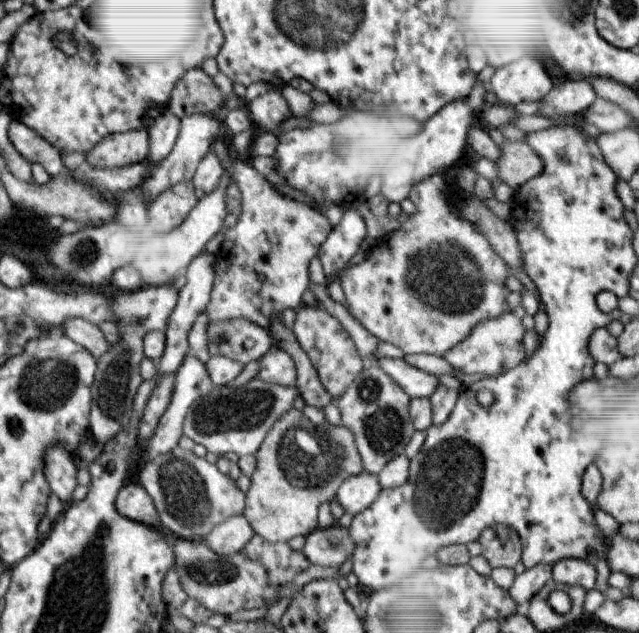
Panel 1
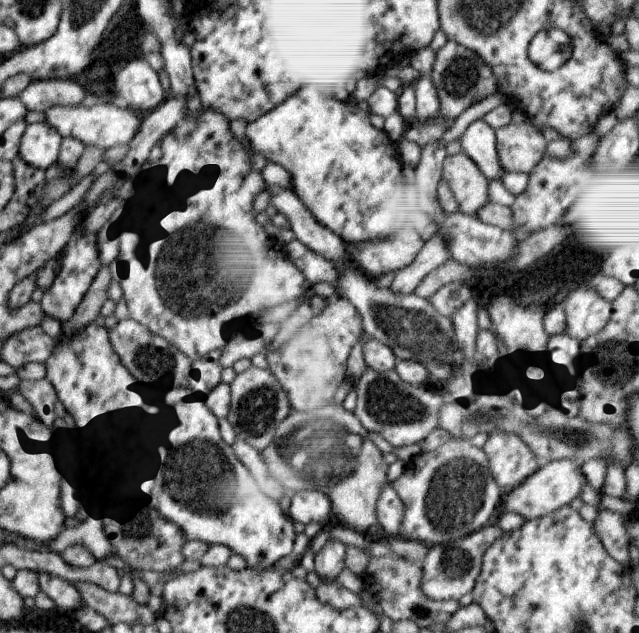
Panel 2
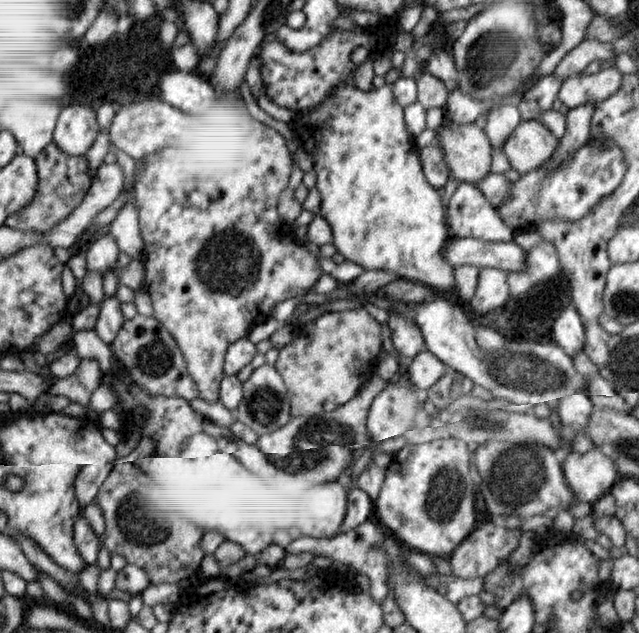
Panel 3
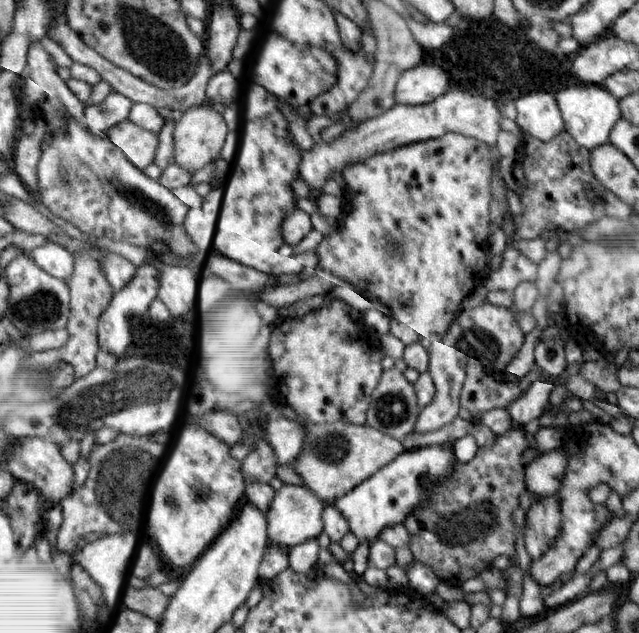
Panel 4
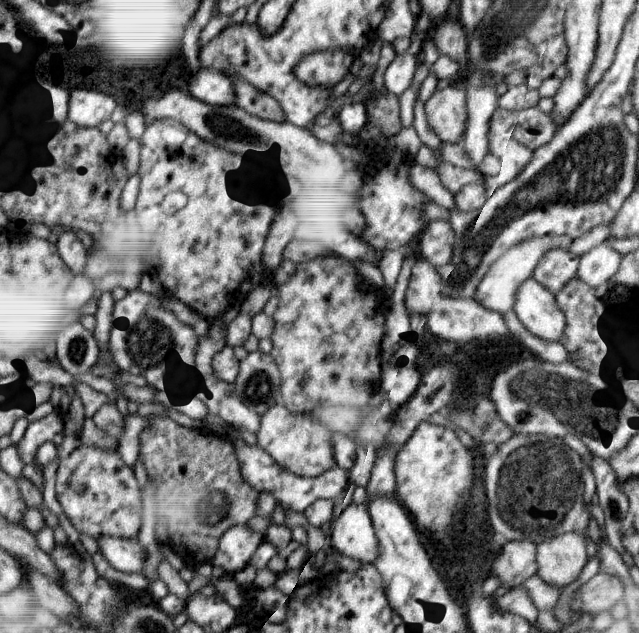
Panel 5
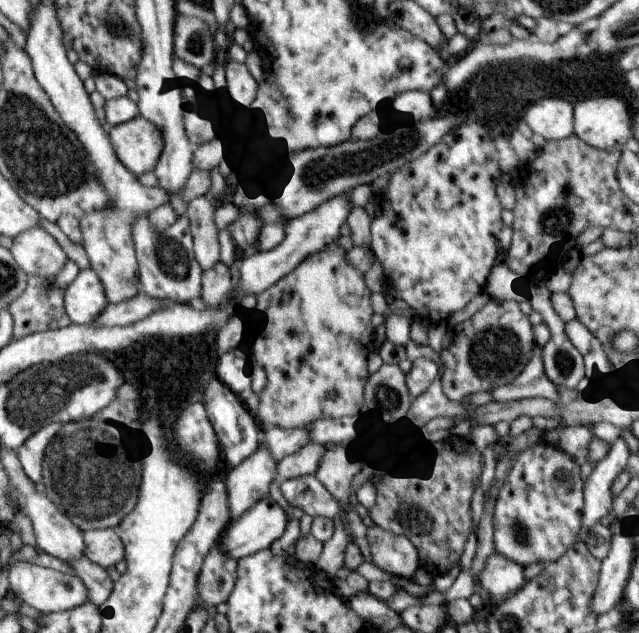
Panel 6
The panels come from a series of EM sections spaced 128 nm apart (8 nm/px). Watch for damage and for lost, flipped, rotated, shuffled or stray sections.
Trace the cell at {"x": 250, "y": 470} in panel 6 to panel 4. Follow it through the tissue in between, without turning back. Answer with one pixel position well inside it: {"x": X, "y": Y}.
{"x": 227, "y": 576}

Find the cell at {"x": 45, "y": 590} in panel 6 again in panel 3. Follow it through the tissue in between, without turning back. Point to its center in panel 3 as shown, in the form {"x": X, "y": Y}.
{"x": 627, "y": 573}

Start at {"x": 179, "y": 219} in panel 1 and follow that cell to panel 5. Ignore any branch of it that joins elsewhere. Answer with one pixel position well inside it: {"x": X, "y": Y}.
{"x": 446, "y": 112}

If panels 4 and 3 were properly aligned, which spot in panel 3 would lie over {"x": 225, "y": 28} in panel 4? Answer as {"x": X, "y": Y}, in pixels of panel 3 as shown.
{"x": 438, "y": 25}

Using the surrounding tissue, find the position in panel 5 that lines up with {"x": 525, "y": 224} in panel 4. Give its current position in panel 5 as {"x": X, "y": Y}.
{"x": 97, "y": 221}

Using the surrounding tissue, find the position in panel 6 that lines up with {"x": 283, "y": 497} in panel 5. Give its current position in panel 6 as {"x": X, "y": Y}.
{"x": 362, "y": 511}

